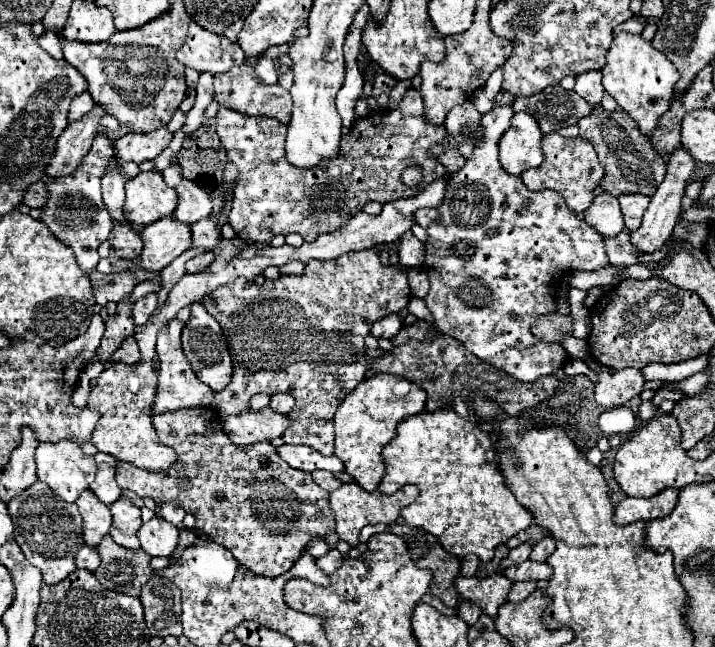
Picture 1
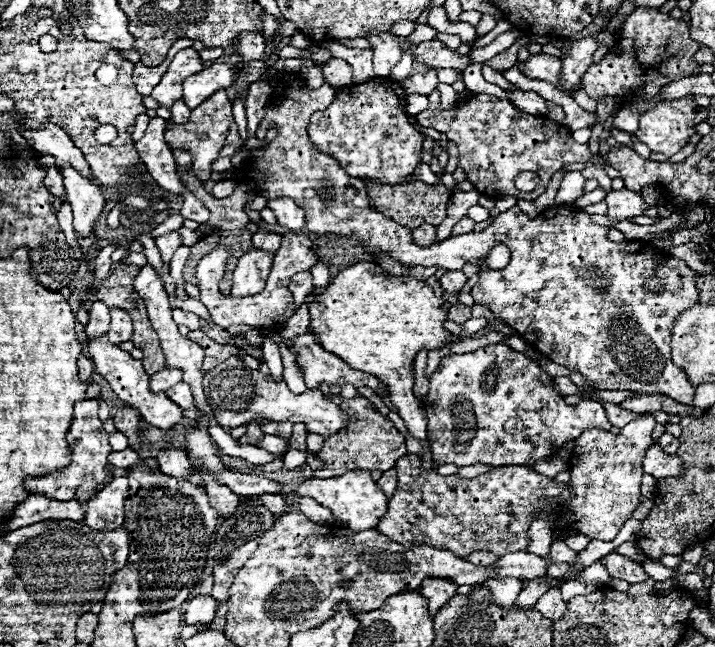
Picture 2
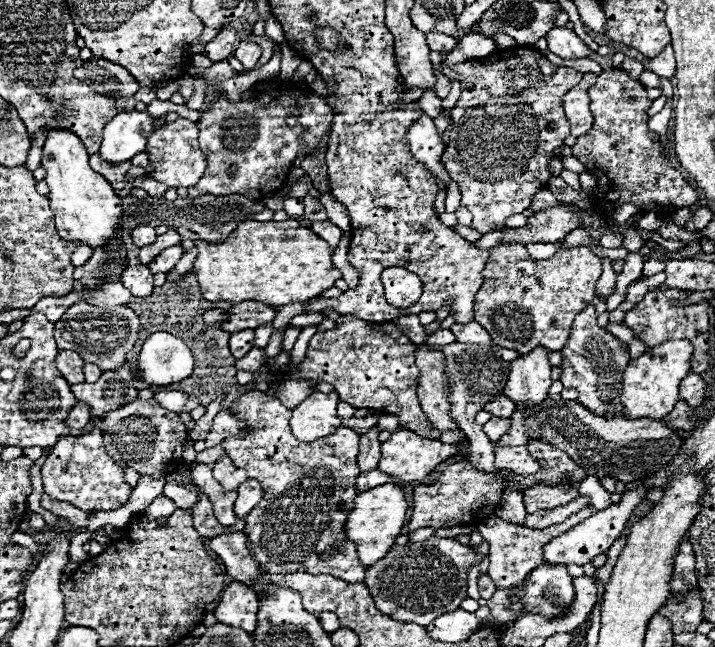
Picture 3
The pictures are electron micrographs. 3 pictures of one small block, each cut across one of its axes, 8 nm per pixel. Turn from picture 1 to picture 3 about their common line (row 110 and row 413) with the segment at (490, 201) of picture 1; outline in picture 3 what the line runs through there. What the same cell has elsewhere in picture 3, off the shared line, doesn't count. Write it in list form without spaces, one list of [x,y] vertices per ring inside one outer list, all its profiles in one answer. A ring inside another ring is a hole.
[[[498,396],[494,402],[486,404],[484,410],[490,412],[492,416],[506,416],[506,418],[510,418],[512,412],[514,412],[514,408],[516,408],[516,404],[512,400],[508,400],[506,396]]]

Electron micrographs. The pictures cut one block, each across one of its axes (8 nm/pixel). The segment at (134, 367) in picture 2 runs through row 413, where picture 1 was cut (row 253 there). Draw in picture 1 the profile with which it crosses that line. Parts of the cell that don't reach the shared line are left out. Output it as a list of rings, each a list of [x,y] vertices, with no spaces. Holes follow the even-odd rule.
[[[166,216],[154,224],[142,228],[140,238],[144,248],[138,256],[140,268],[146,272],[160,272],[174,258],[186,252],[190,244],[190,228],[172,216]]]

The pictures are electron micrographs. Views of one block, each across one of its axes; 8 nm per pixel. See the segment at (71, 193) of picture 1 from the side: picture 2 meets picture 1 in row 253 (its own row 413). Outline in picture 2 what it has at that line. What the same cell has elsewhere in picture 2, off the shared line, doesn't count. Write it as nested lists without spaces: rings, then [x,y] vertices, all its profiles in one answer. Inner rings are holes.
[[[90,398],[90,400],[82,400],[82,402],[74,404],[74,418],[72,418],[68,434],[66,434],[72,462],[66,468],[62,468],[58,472],[50,472],[48,476],[42,476],[42,478],[28,476],[24,480],[24,488],[30,494],[50,496],[54,500],[74,500],[74,492],[82,482],[94,480],[94,482],[102,484],[110,476],[114,476],[114,468],[110,468],[110,462],[106,460],[108,454],[112,452],[112,448],[108,442],[108,432],[104,430],[102,422],[98,420],[98,406],[100,406],[100,398]]]

